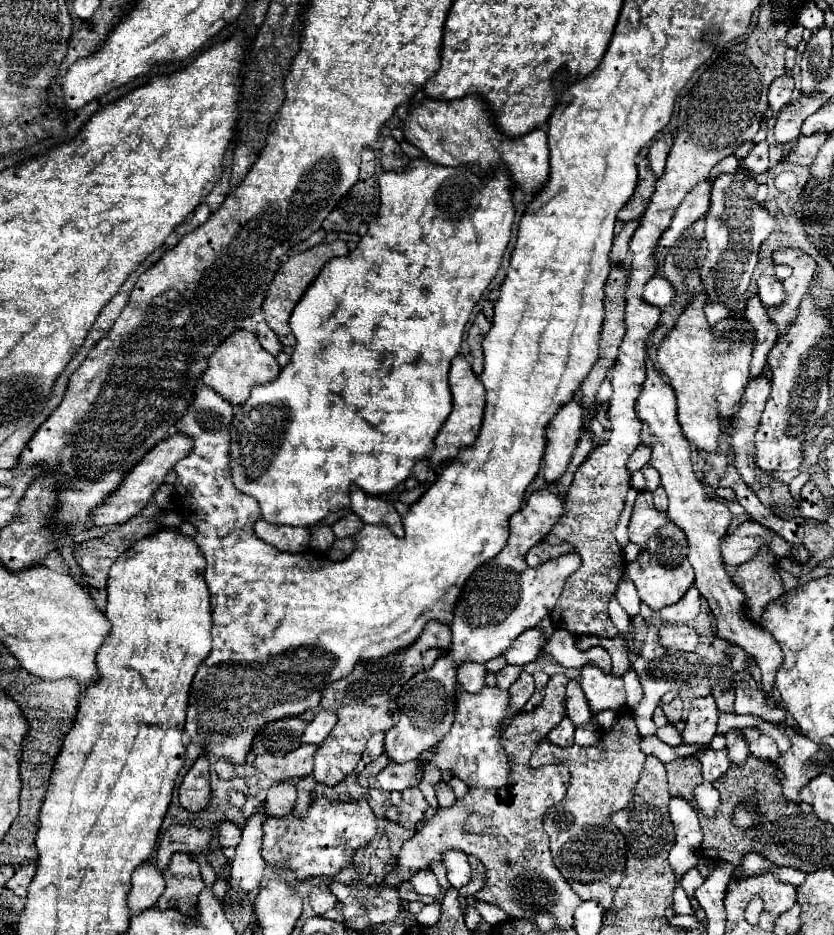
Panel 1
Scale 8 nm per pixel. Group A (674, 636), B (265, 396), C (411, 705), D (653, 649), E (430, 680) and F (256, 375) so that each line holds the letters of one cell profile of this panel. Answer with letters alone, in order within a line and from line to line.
A
B
C E
D
F

